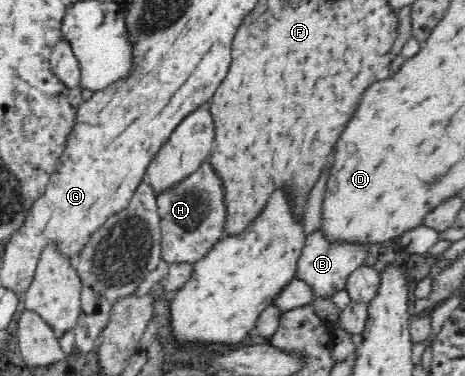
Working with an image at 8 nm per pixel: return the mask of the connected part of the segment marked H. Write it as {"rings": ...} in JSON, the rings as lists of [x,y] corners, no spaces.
{"rings":[[[207,157],[193,174],[158,194],[156,203],[160,216],[162,259],[169,264],[195,264],[204,258],[214,244],[225,236],[225,189],[223,181]]]}

